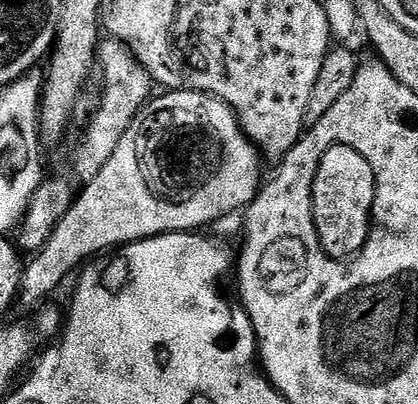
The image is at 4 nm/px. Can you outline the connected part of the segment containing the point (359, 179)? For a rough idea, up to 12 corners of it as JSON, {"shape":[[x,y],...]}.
{"shape":[[333,145],[312,178],[312,220],[330,257],[368,238],[374,171]]}

